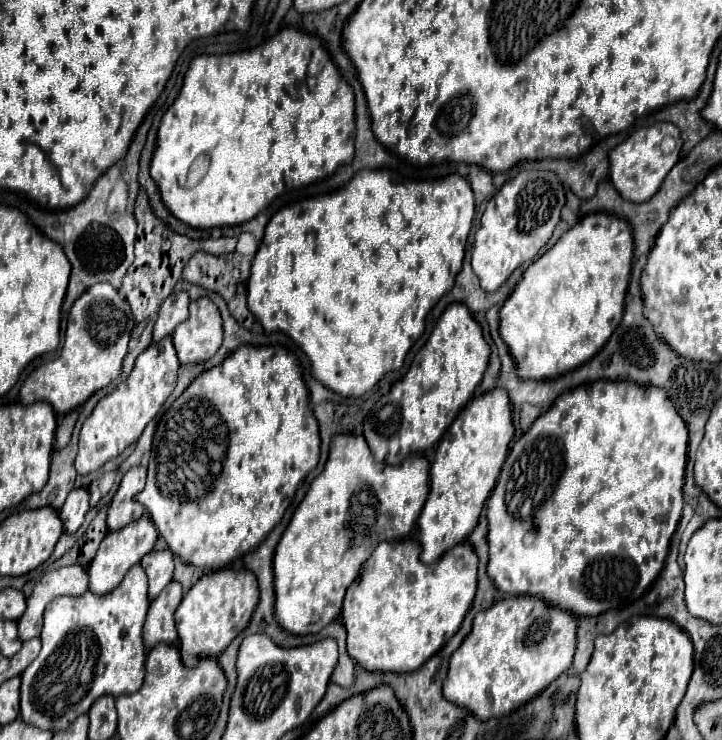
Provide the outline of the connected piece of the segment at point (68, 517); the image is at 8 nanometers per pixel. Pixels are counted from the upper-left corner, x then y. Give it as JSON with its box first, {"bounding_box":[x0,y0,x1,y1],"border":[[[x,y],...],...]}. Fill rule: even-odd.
{"bounding_box":[60,489,88,533],"border":[[[74,489],[70,497],[66,499],[66,505],[60,509],[60,519],[64,523],[66,533],[76,533],[78,527],[84,523],[84,515],[88,513],[88,491],[86,489]]]}

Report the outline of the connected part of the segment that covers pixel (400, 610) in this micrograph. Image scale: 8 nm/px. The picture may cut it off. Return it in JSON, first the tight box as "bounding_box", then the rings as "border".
{"bounding_box":[342,539,478,671],"border":[[[412,539],[380,543],[344,597],[342,623],[348,631],[348,655],[356,659],[356,663],[362,665],[366,671],[416,671],[460,629],[460,623],[474,601],[476,569],[478,557],[470,543],[460,543],[448,549],[432,565],[424,565],[420,561],[420,545]]]}

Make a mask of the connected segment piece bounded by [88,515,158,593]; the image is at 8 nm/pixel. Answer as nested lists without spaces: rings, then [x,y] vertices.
[[[144,515],[142,519],[126,525],[124,529],[118,529],[118,531],[108,533],[108,535],[104,537],[104,541],[100,543],[98,553],[94,555],[94,559],[92,559],[90,565],[88,565],[88,579],[90,579],[88,589],[90,589],[92,593],[108,593],[108,591],[116,589],[118,583],[124,579],[126,571],[128,571],[132,565],[140,563],[140,559],[142,559],[146,553],[152,551],[156,539],[158,539],[158,531],[156,531],[156,527],[154,527],[154,523],[150,521],[148,515]]]

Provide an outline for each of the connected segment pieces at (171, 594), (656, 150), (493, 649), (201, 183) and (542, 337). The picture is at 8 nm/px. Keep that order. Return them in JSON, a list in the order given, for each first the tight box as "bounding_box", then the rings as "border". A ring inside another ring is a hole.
[{"bounding_box":[144,581,182,651],"border":[[[172,581],[152,603],[148,609],[148,617],[144,621],[144,645],[150,651],[158,643],[176,643],[178,633],[174,627],[174,613],[182,601],[182,585]]]},{"bounding_box":[610,123,682,203],"border":[[[656,123],[650,127],[642,127],[628,135],[626,141],[622,141],[618,147],[610,151],[610,179],[616,187],[616,191],[632,201],[632,203],[644,203],[648,201],[662,185],[664,177],[668,171],[678,163],[680,159],[680,149],[682,149],[682,139],[680,139],[680,129],[672,123]],[[664,137],[672,137],[676,141],[676,147],[670,153],[664,153],[660,149],[660,143]]]},{"bounding_box":[444,597,578,721],"border":[[[504,597],[496,601],[490,609],[474,617],[470,635],[450,657],[450,667],[444,681],[444,697],[456,705],[470,709],[470,713],[474,713],[474,717],[478,717],[480,721],[510,715],[512,711],[540,695],[546,685],[550,685],[562,671],[572,665],[576,649],[576,627],[578,617],[562,609],[554,609],[536,597]]]},{"bounding_box":[150,27,354,229],"border":[[[286,27],[272,39],[262,44],[241,52],[225,55],[202,55],[194,58],[189,66],[184,85],[176,101],[166,111],[160,129],[158,129],[158,143],[152,157],[150,173],[160,189],[162,203],[168,207],[168,211],[180,219],[182,223],[196,227],[196,229],[210,229],[210,227],[226,227],[226,225],[240,225],[250,219],[254,219],[276,195],[280,195],[286,187],[284,175],[298,169],[298,181],[296,187],[314,183],[318,179],[330,177],[340,165],[348,163],[354,157],[354,93],[348,87],[348,83],[342,83],[340,73],[336,65],[332,63],[328,51],[324,49],[322,41],[314,35],[304,35],[296,27]]]},{"bounding_box":[500,213,634,379],"border":[[[590,213],[568,229],[552,249],[534,261],[500,309],[500,337],[510,349],[520,379],[552,379],[590,361],[608,341],[622,319],[624,297],[630,283],[634,239],[624,219]]]}]

